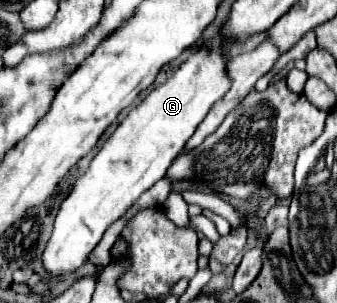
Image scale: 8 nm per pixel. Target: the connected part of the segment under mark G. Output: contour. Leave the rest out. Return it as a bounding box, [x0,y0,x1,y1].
[43,36,229,276]

